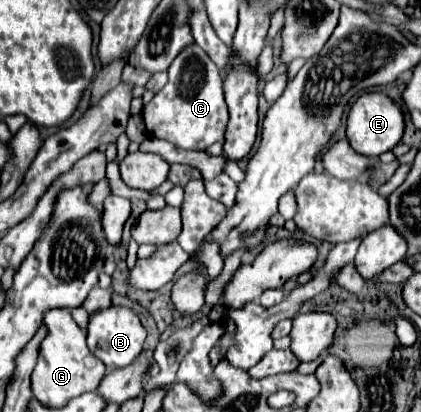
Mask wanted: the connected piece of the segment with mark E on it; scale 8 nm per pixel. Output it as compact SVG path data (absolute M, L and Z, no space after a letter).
M364 93L352 105L346 119L346 137L356 153L366 157L378 157L384 151L392 151L392 147L400 141L404 131L402 111L392 99L384 93Z

